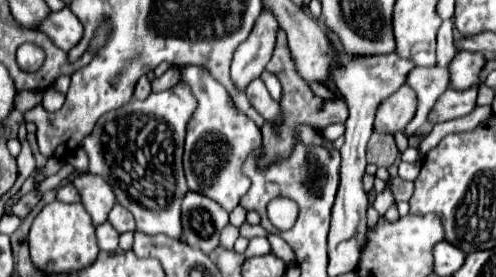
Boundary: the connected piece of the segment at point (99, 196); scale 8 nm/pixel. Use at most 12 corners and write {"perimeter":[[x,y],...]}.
{"perimeter":[[85,172],[73,180],[93,224],[105,222],[115,204],[101,176]]}

